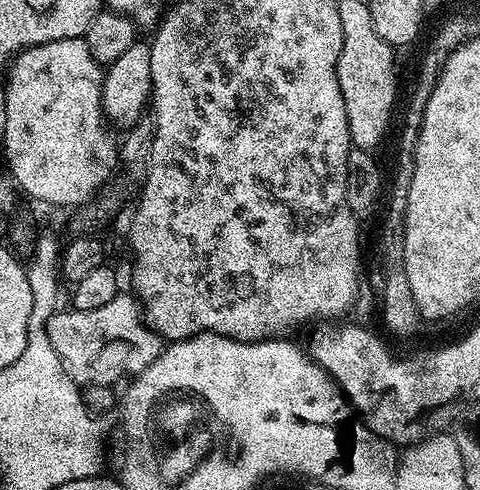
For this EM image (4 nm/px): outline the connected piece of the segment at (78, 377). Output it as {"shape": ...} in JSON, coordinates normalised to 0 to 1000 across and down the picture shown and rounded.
{"shape":[[[246,600],[206,633],[144,637],[121,633],[94,659],[94,680],[131,739],[131,755],[163,788],[242,786],[242,776],[258,778],[306,755],[340,716],[335,688],[298,657],[294,622],[275,602]]]}

